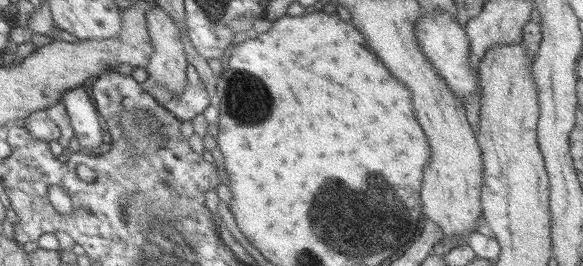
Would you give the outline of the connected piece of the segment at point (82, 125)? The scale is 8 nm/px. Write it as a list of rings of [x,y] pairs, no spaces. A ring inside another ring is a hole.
[[[82,86],[71,88],[60,96],[60,103],[65,105],[74,136],[85,152],[94,153],[103,142],[104,131],[99,126],[99,114],[95,105],[89,102],[89,94]]]

